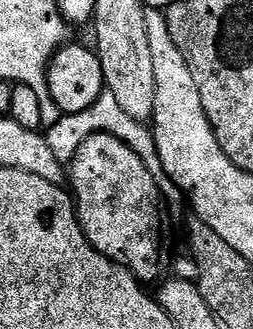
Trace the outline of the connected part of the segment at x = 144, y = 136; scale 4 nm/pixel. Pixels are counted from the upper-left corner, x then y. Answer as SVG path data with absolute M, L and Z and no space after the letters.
M105 93L92 107L81 113L63 115L57 121L57 125L47 129L45 134L49 141L49 149L53 149L53 154L65 165L70 164L71 160L75 158L77 149L81 149L81 145L90 135L112 135L122 143L127 143L133 149L133 153L137 153L137 157L141 157L141 161L145 161L149 173L153 173L153 177L159 184L171 183L169 173L165 173L165 169L161 165L161 157L155 144L152 128L146 122L129 117L129 113L125 113L125 109L121 109L117 97L110 93Z

